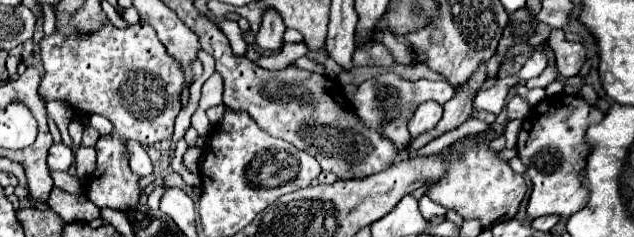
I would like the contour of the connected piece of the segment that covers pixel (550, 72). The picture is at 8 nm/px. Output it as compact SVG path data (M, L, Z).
M555 64L553 66L547 66L540 76L528 80L526 87L530 89L535 87L546 88L549 83L556 79L557 75L559 75L559 72Z

